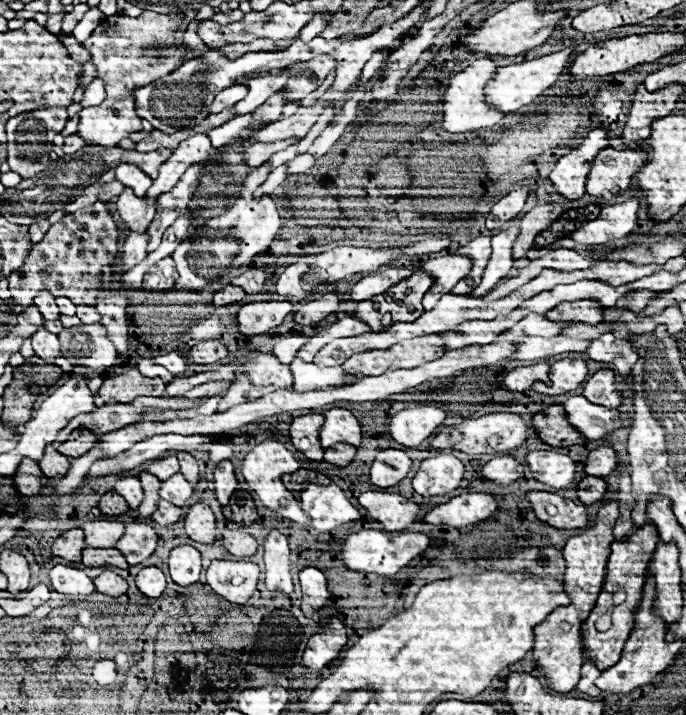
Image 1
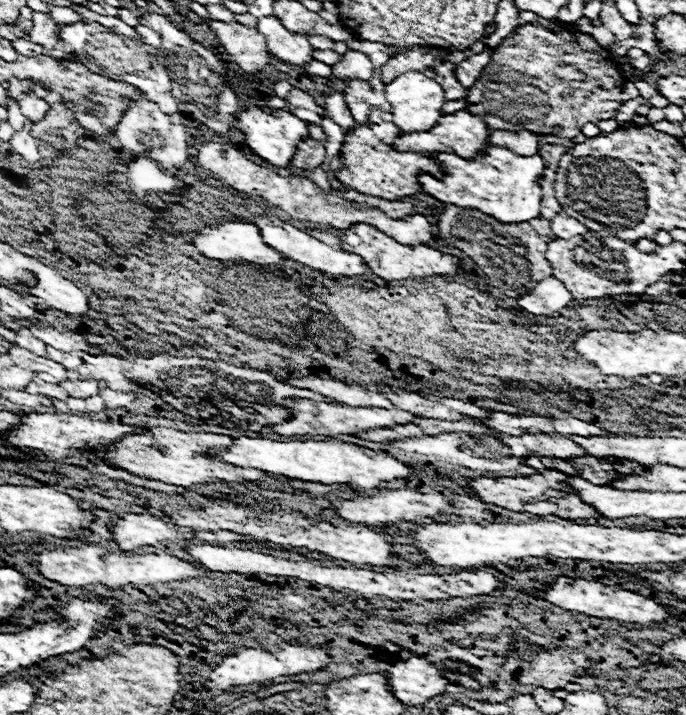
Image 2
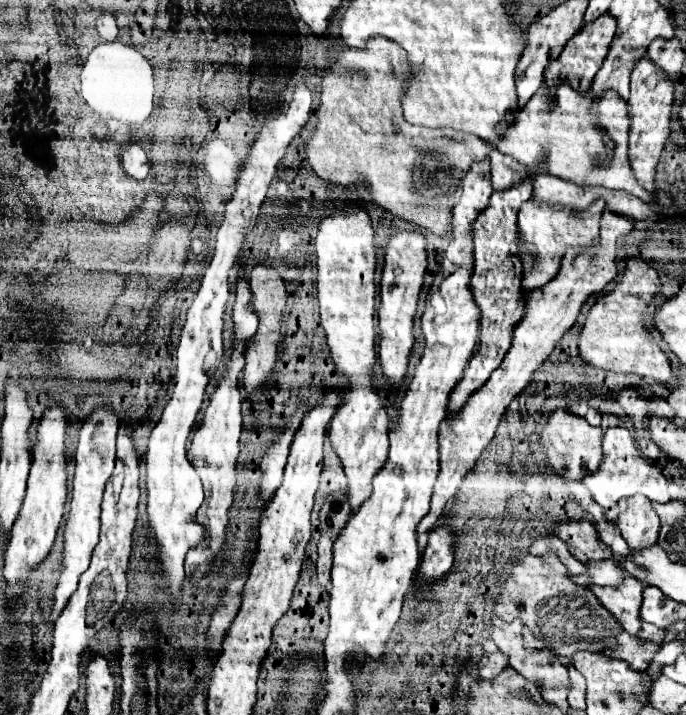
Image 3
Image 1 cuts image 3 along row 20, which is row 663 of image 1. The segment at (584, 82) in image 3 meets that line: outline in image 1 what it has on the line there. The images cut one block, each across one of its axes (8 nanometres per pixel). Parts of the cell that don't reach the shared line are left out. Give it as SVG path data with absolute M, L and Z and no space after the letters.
M644 524L640 528L634 528L624 540L614 540L610 546L612 552L610 552L608 572L604 578L602 592L600 592L598 602L596 602L594 610L590 612L588 620L582 624L584 656L588 660L592 660L602 672L618 662L618 656L624 648L626 636L630 634L630 628L634 624L634 610L642 598L646 566L648 566L658 542L660 542L660 538L658 538L656 526Z

